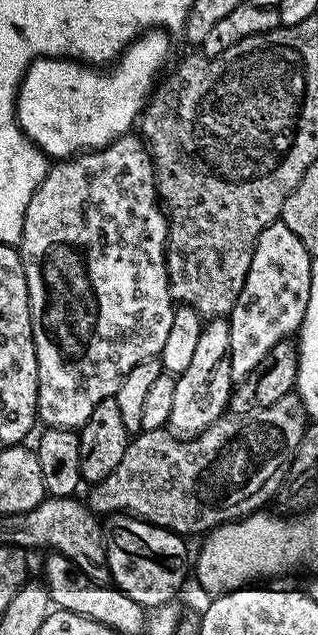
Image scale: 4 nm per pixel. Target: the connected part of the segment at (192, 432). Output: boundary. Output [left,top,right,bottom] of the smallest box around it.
[169,318,230,438]

